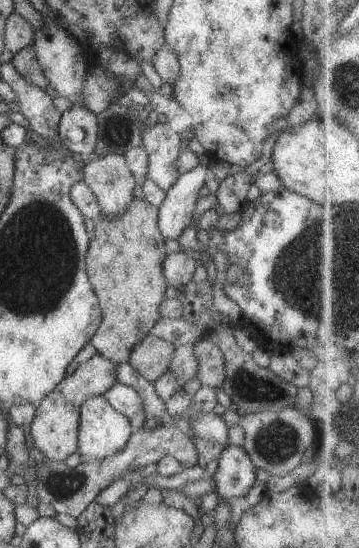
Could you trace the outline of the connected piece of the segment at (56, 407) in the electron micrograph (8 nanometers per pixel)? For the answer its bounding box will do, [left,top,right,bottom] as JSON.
[30,352,116,462]

